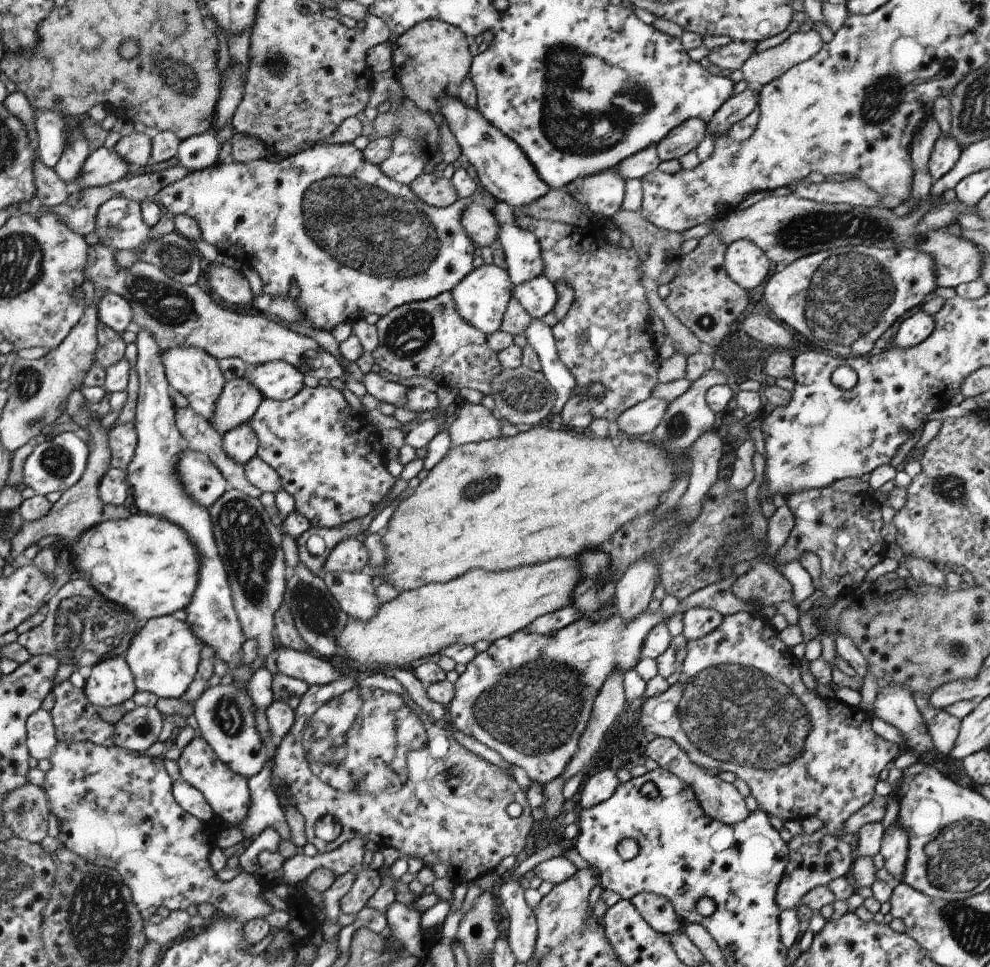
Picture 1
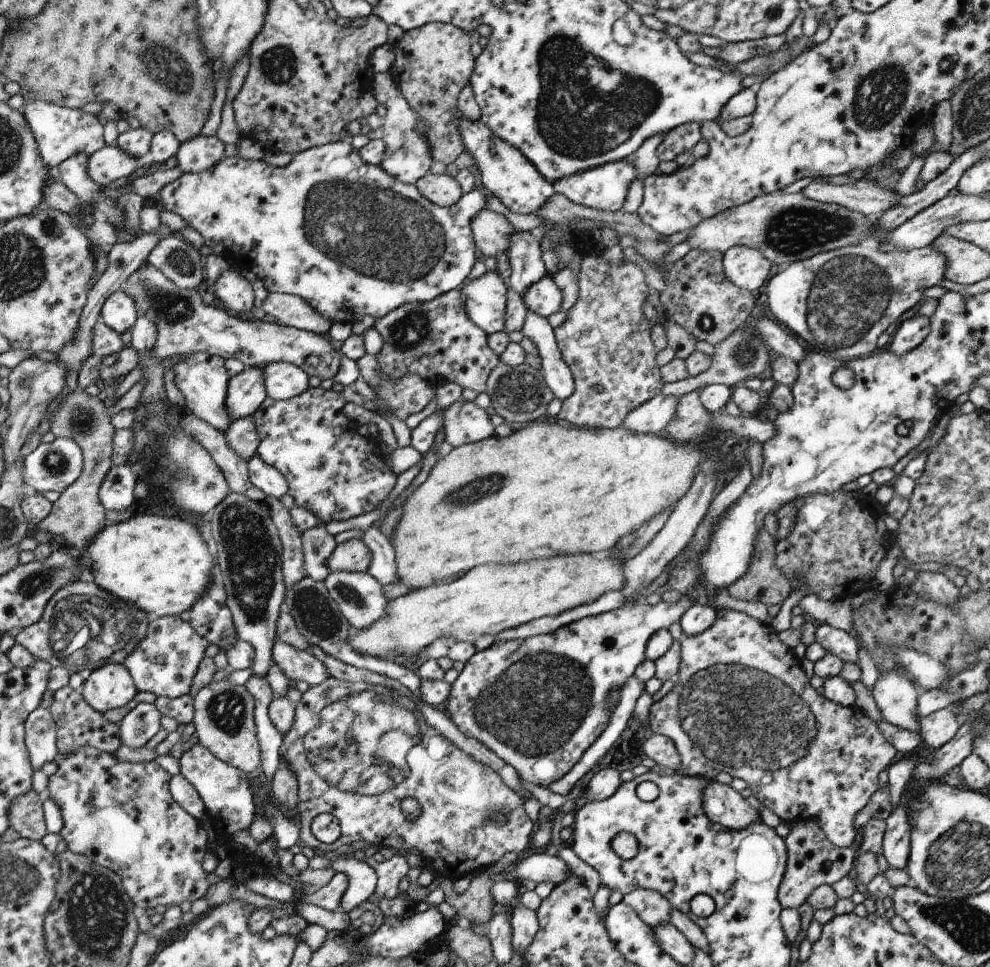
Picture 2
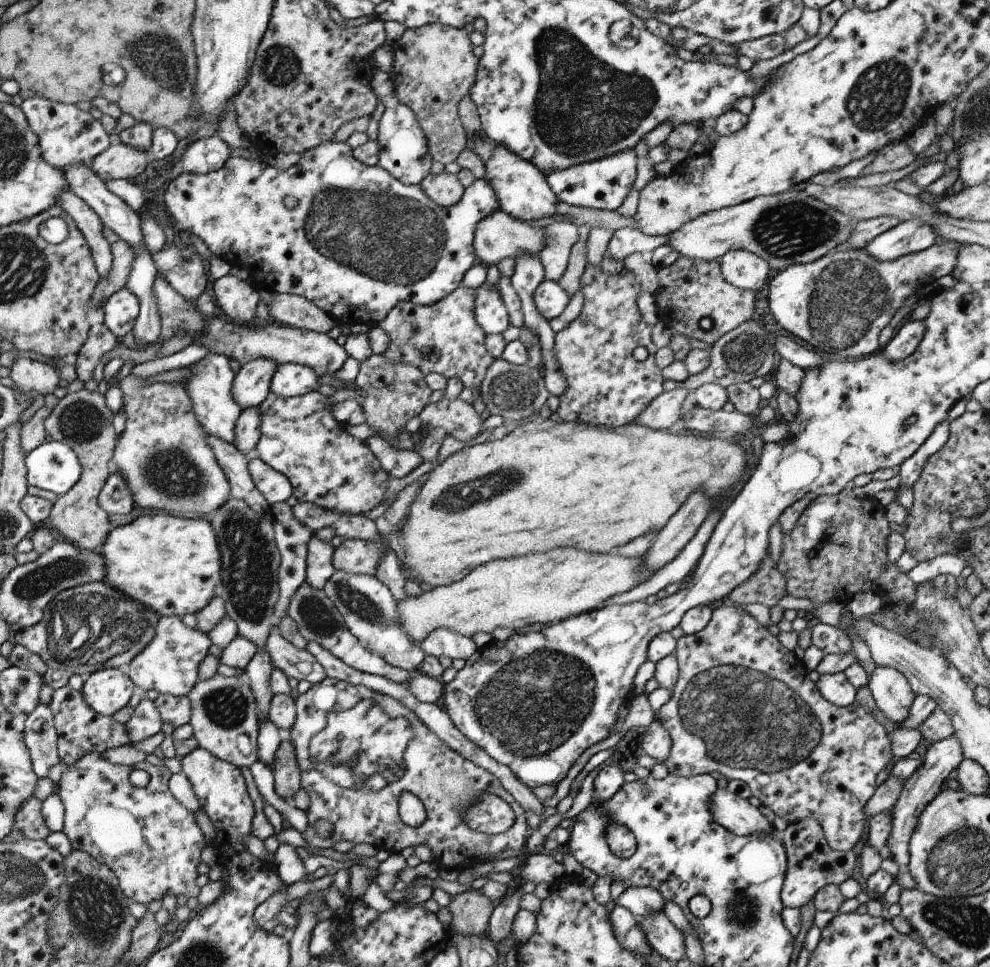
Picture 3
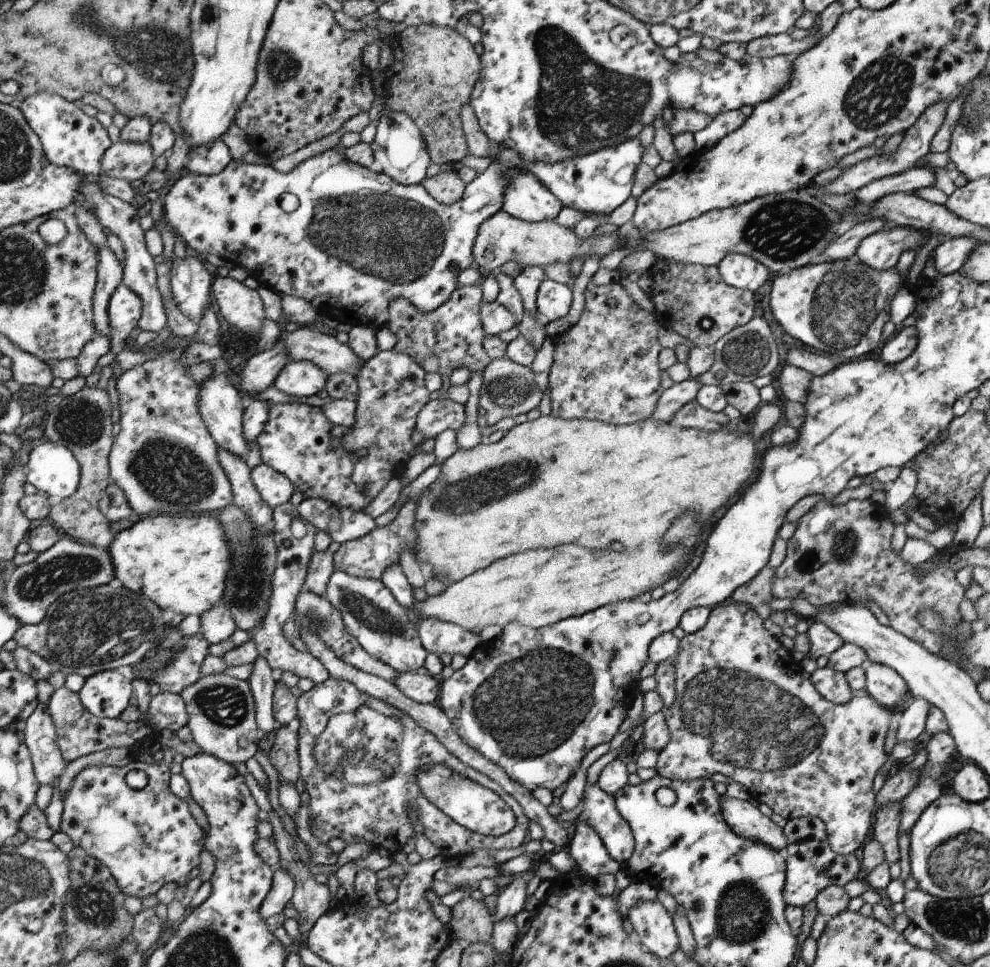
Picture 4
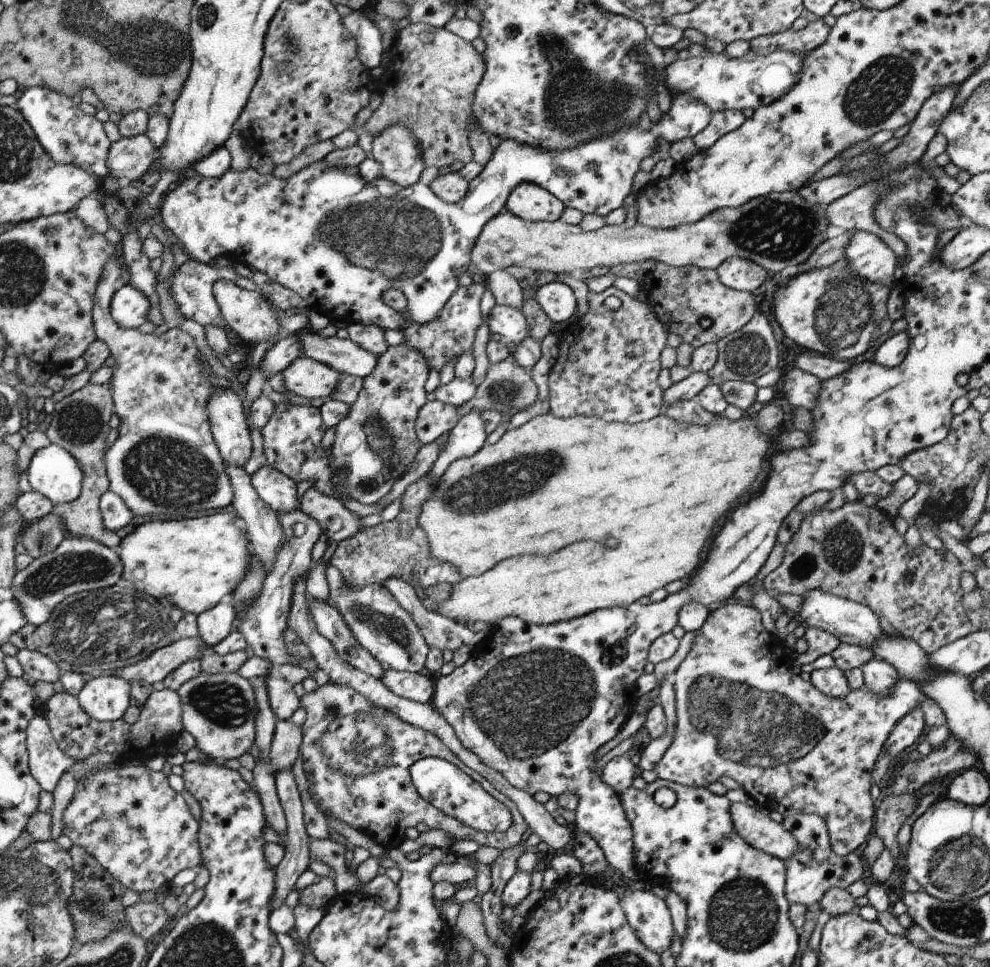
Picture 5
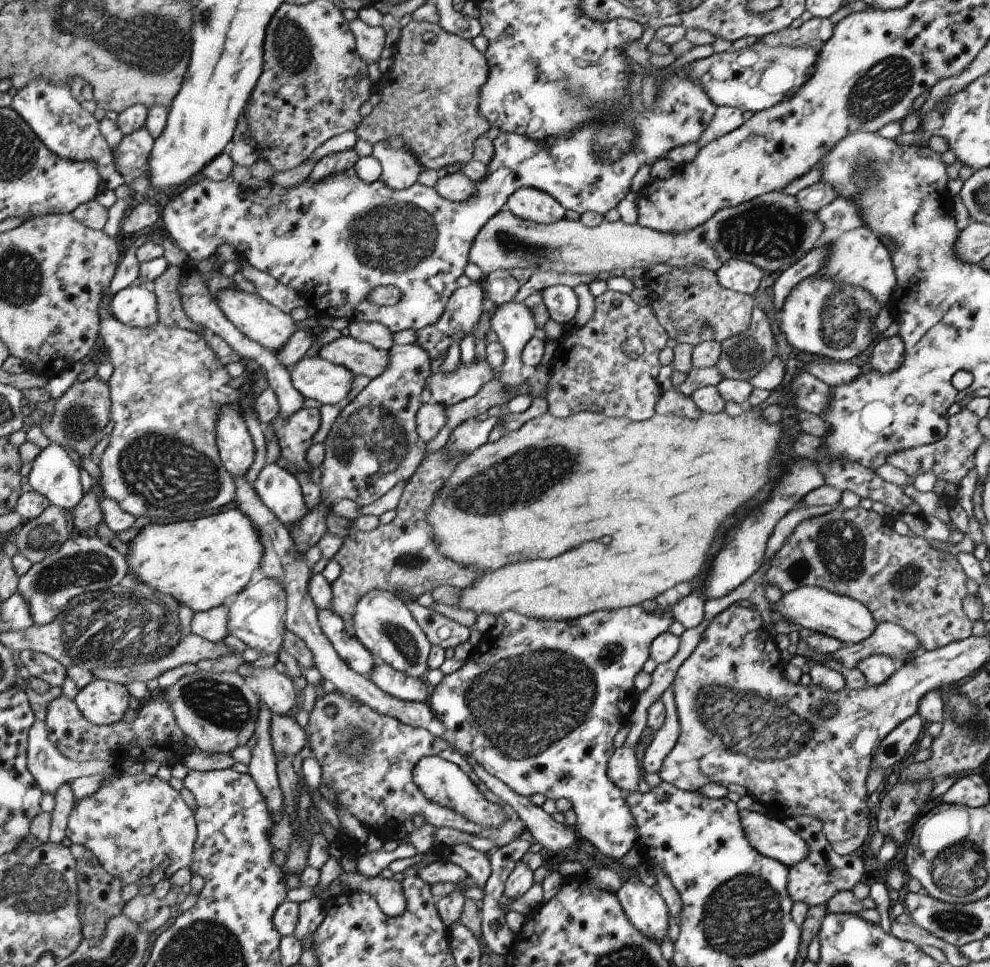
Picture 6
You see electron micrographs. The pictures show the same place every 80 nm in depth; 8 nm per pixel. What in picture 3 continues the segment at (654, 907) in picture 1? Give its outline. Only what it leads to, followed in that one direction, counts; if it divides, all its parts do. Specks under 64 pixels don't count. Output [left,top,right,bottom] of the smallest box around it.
[614,887,665,920]

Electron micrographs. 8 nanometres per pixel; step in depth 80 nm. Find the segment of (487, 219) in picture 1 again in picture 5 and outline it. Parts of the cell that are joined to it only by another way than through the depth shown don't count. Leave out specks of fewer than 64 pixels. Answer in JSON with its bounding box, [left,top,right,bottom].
[474,191,829,275]

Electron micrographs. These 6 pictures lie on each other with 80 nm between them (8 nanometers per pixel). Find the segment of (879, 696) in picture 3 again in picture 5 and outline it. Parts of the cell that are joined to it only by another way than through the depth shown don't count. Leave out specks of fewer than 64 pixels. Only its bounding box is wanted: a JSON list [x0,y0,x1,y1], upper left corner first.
[861,656,900,696]

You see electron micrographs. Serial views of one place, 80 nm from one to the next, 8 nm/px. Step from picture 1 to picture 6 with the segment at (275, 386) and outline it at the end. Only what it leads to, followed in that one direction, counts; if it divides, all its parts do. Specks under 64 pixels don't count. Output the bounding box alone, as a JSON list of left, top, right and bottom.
[292,356,354,405]

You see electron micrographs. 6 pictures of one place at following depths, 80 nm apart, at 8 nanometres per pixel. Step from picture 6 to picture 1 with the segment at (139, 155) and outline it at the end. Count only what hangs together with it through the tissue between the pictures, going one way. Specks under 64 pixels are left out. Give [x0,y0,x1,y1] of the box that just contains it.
[67,146,130,194]

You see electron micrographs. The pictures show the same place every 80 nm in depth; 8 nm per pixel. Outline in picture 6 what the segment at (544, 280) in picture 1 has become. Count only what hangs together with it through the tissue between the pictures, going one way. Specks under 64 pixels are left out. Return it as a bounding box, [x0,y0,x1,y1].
[541,285,579,325]

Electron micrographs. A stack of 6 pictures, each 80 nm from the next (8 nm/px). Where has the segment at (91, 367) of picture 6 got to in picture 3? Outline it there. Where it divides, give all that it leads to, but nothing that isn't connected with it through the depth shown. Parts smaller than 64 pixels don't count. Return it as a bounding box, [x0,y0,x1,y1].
[20,379,116,551]

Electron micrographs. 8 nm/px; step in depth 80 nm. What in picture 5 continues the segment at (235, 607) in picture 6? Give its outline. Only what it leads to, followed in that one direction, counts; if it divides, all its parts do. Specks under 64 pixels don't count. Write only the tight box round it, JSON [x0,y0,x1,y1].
[236,510,329,686]

